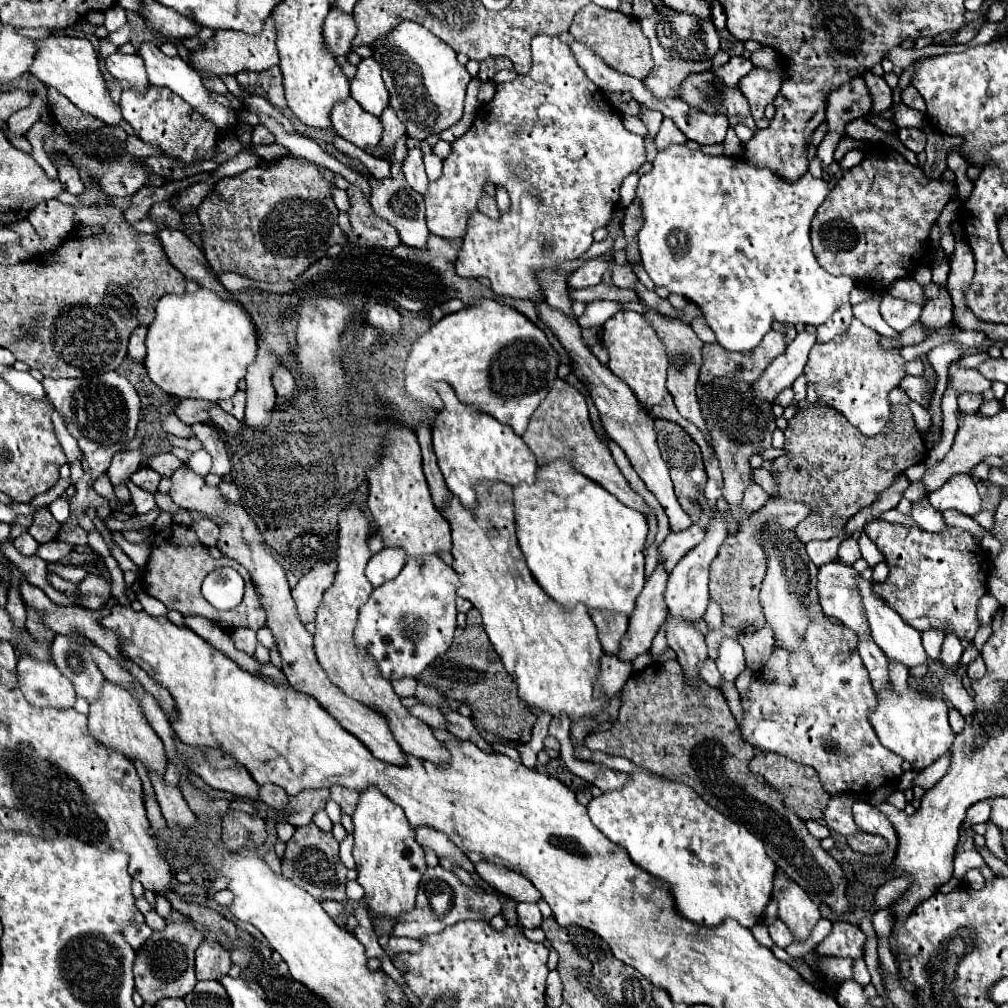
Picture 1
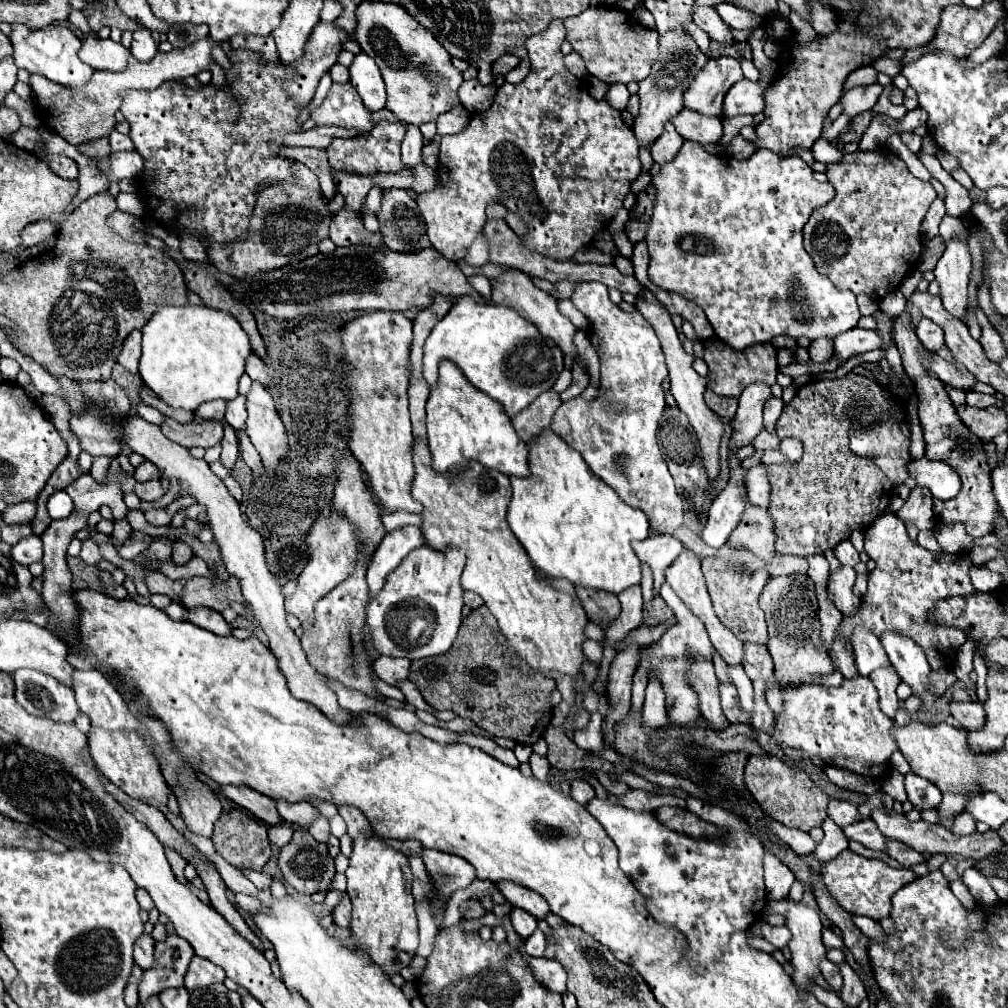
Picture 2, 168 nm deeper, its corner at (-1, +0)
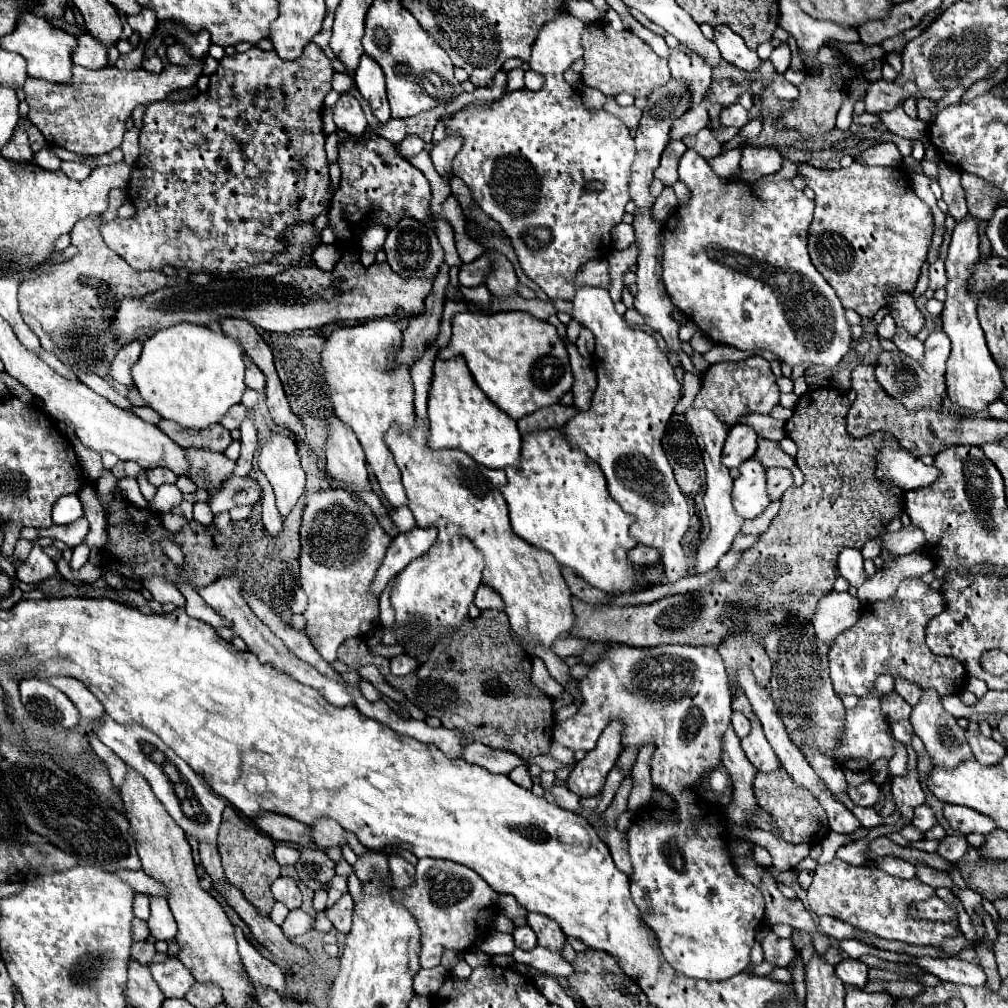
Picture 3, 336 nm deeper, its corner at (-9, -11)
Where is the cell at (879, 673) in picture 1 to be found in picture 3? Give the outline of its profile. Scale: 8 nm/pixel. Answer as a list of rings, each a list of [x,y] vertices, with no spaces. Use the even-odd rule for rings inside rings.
[[[906,719],[906,721],[896,721],[896,723],[892,723],[890,729],[892,729],[892,735],[894,735],[900,743],[908,745],[908,743],[912,741],[912,725],[910,725],[908,719]]]

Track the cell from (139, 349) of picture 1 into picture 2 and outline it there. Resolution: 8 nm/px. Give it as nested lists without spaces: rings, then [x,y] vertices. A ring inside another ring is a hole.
[[[134,330],[122,344],[118,364],[122,364],[128,372],[138,372],[138,360],[140,360],[140,330]]]

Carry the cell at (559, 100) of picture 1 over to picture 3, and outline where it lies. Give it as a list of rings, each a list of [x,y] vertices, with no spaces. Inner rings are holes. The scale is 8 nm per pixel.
[[[568,13],[566,17],[558,17],[540,29],[528,61],[530,69],[540,71],[546,79],[540,91],[518,89],[504,95],[500,101],[494,101],[490,107],[466,107],[464,111],[454,113],[452,119],[452,129],[464,137],[464,145],[452,161],[452,175],[460,177],[480,209],[486,209],[484,213],[502,225],[512,239],[522,271],[552,301],[572,301],[574,287],[570,281],[574,273],[586,261],[610,253],[610,231],[622,223],[624,207],[630,201],[628,181],[630,165],[636,153],[628,127],[616,115],[586,109],[580,93],[574,93],[574,89],[564,81],[564,71],[582,57],[582,29],[584,23],[576,17],[568,17]],[[594,179],[604,183],[600,193],[584,189],[584,185]]]

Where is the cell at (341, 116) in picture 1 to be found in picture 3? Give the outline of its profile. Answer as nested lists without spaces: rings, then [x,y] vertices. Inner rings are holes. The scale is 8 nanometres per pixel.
[[[348,93],[340,95],[338,103],[334,105],[334,123],[340,131],[344,131],[352,137],[362,137],[362,133],[368,127],[362,105],[358,103],[356,97],[352,97]]]

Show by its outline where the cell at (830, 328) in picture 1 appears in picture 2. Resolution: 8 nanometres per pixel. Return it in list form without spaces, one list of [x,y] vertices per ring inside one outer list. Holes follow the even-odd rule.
[[[818,340],[818,342],[812,342],[810,348],[808,348],[808,354],[810,354],[810,360],[812,362],[828,362],[834,354],[834,346],[832,342],[826,342],[826,340]]]

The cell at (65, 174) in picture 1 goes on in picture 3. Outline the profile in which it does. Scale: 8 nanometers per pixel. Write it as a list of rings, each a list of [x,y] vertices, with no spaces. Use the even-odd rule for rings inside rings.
[[[64,161],[62,163],[62,171],[70,177],[70,179],[74,179],[74,181],[82,181],[82,179],[86,179],[88,175],[90,175],[90,167],[88,165],[84,165],[84,163],[70,163],[70,161]]]

